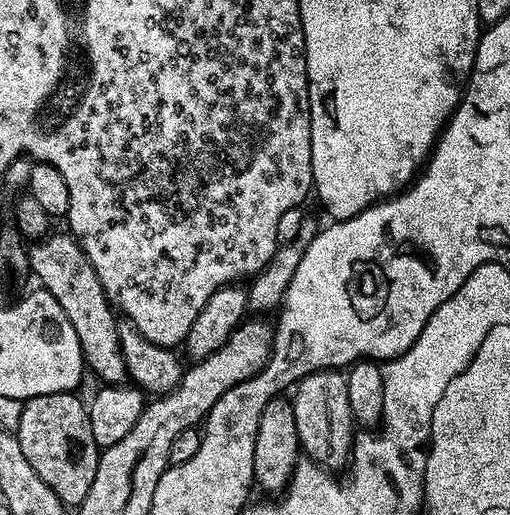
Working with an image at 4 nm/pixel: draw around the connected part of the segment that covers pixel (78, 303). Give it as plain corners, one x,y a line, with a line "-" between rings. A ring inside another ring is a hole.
49,232
48,236
35,242
28,249
28,259
31,272
36,272
36,277
41,286
58,299
62,311
66,311
66,319
74,323
74,332
78,335
78,343
84,352
85,366
96,377
101,377
105,386
123,385
129,380
126,369
126,359
122,355
120,342
120,326
118,313
111,301
108,300
106,291
98,279
98,271
86,259
82,247
77,243
71,232

